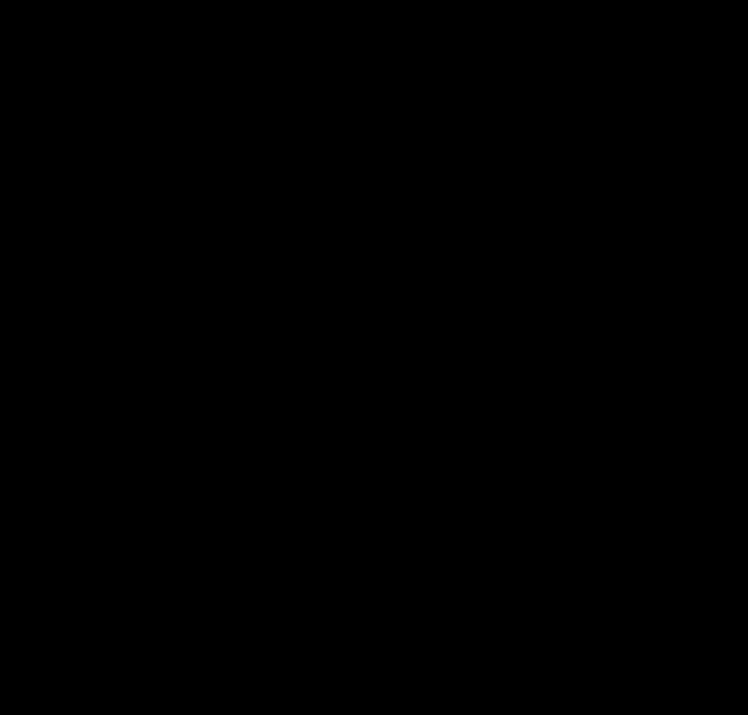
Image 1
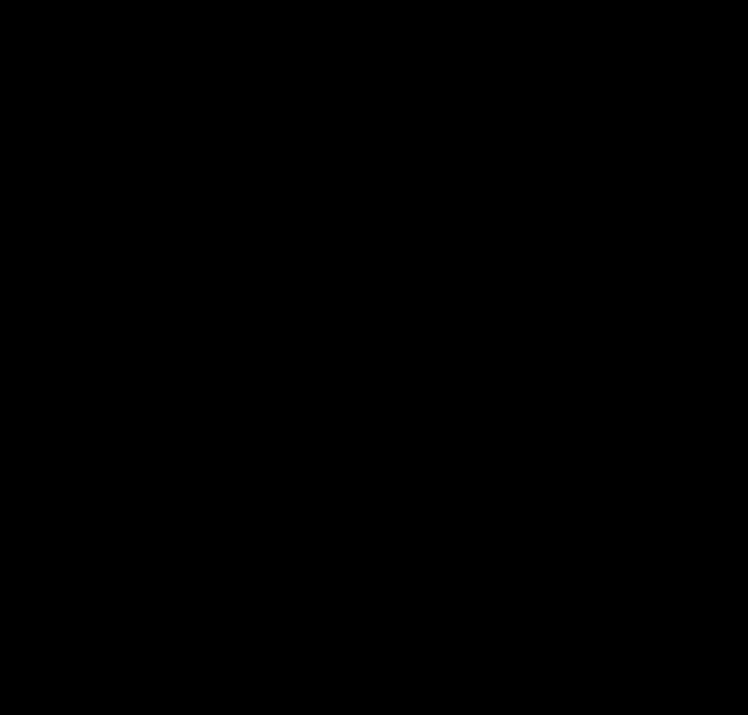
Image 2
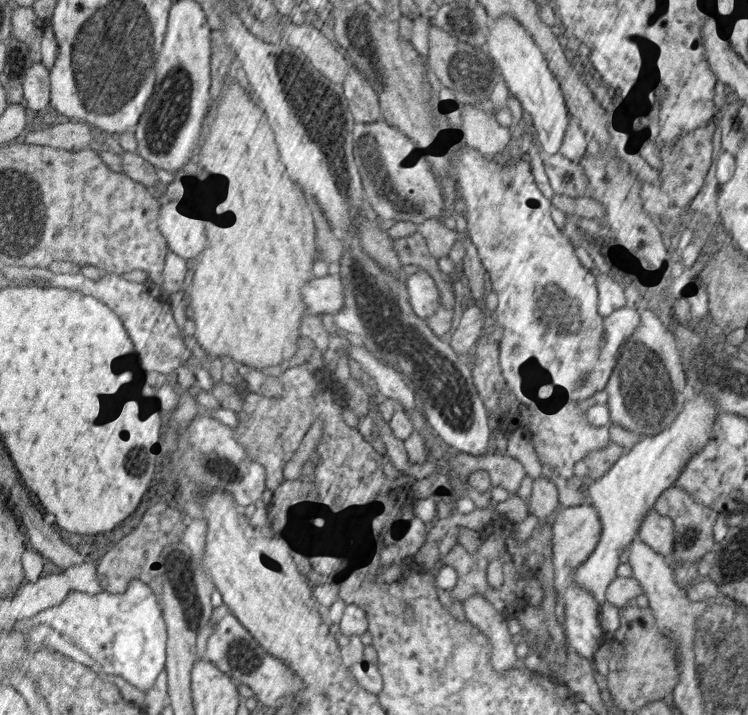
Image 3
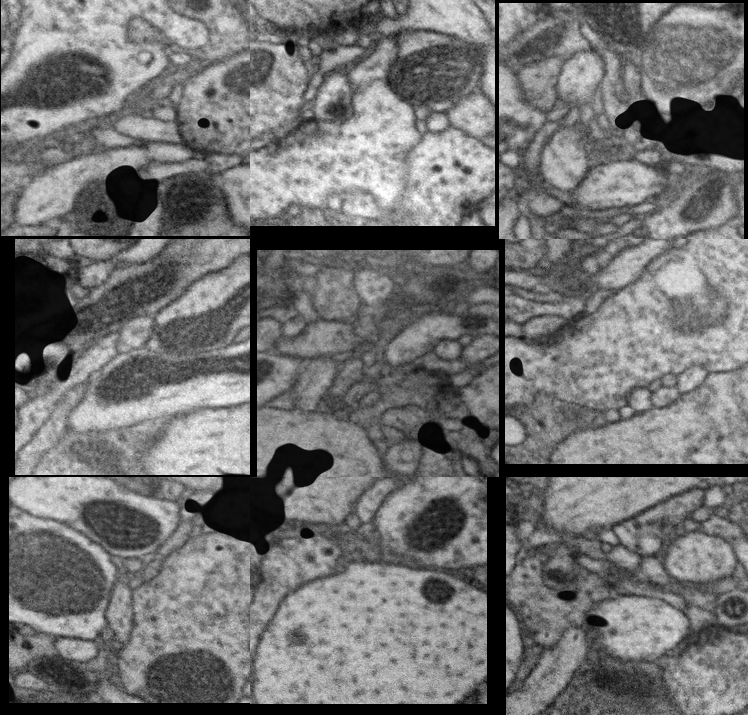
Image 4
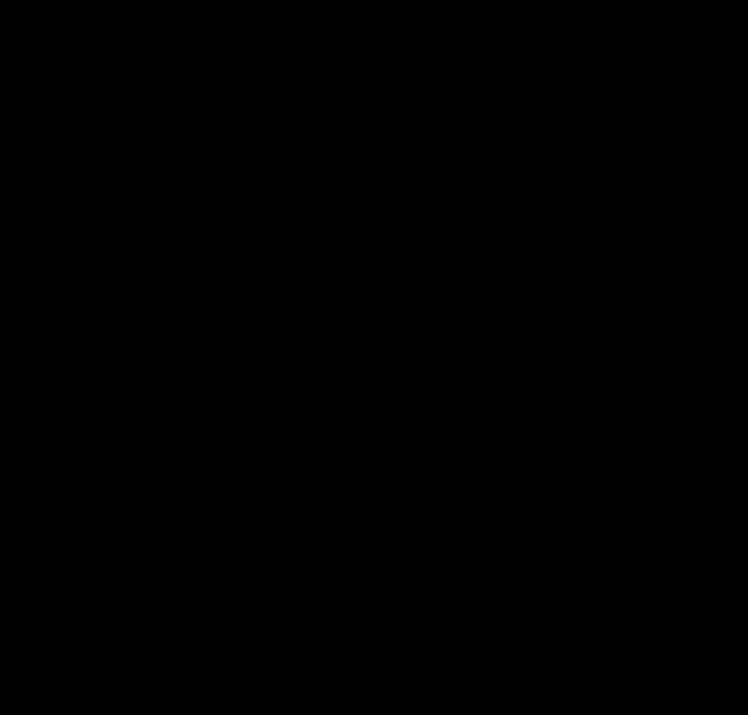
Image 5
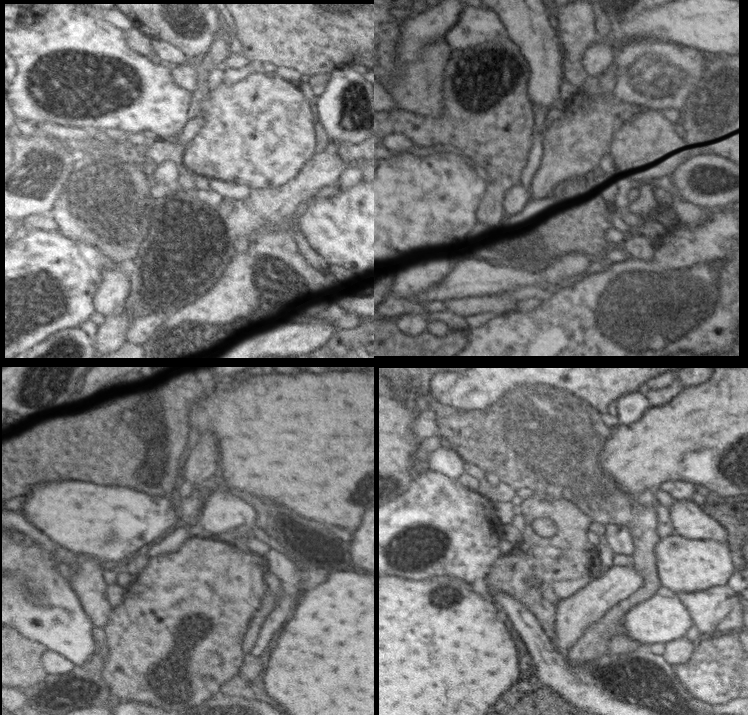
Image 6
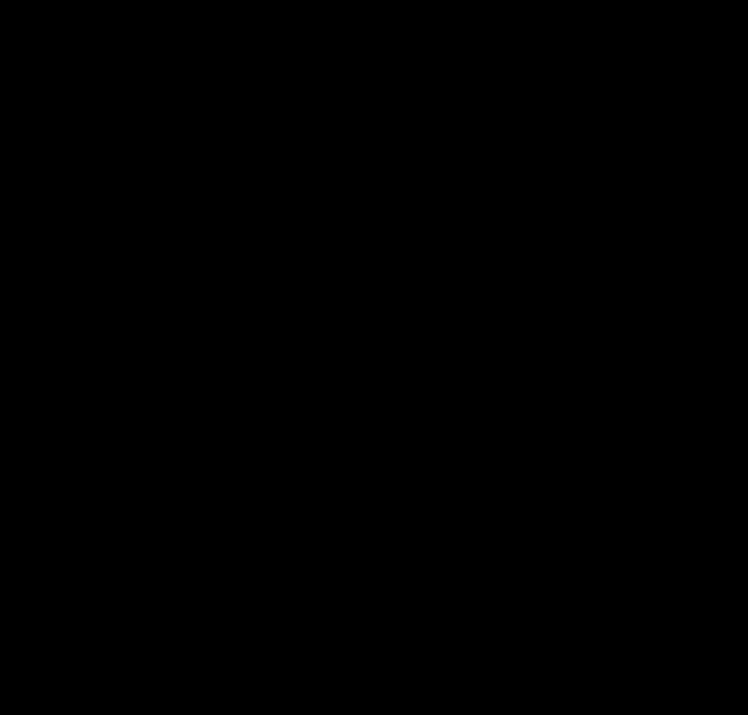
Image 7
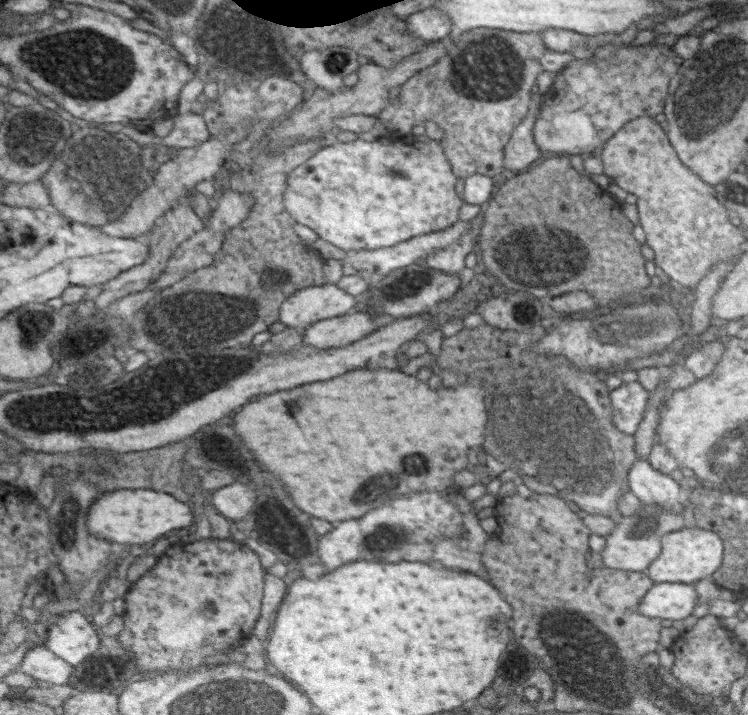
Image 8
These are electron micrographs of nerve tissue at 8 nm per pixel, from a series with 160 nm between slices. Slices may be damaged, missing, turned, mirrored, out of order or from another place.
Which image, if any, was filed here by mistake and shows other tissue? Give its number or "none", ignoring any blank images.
none

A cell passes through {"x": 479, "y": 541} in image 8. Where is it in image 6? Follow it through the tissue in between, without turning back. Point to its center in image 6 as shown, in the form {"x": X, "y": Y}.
{"x": 638, "y": 689}

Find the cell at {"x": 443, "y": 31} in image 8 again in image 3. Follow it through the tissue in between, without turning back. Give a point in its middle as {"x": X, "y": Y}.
{"x": 741, "y": 453}

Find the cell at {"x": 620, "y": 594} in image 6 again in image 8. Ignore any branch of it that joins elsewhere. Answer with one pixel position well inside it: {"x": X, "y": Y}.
{"x": 635, "y": 543}

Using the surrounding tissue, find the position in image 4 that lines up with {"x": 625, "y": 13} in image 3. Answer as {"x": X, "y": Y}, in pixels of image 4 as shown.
{"x": 61, "y": 65}

